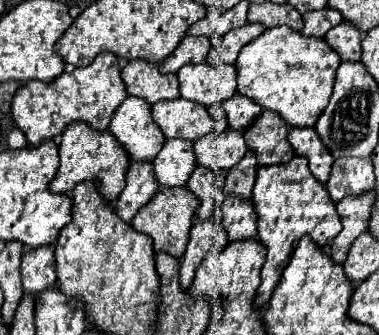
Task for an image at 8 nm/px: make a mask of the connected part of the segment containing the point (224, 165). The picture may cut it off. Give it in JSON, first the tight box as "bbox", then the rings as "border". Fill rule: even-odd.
{"bbox":[193,132,247,172],"border":[[[209,132],[203,140],[197,140],[193,146],[197,166],[209,168],[213,172],[227,172],[233,168],[247,152],[243,134],[231,132]]]}

